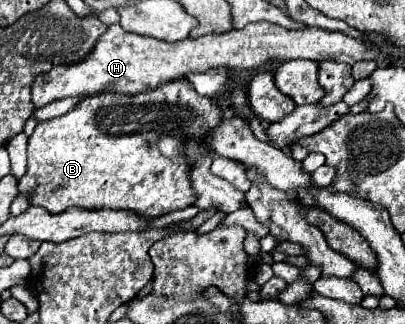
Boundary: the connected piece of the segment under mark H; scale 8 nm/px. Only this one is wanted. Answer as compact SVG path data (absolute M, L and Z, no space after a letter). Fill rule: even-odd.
M253 22L245 28L229 30L223 34L205 34L199 38L185 38L179 42L155 40L139 34L125 32L119 24L111 24L107 32L99 38L93 52L79 64L57 66L47 74L41 74L33 84L33 104L41 108L63 96L83 96L99 92L121 92L139 94L151 90L163 82L183 78L187 72L201 72L209 68L229 66L239 70L259 68L267 62L285 62L293 58L307 60L335 60L345 64L355 64L359 60L377 60L381 50L377 44L365 44L359 38L351 38L343 32L333 32L325 28L299 28L287 30L271 22Z

